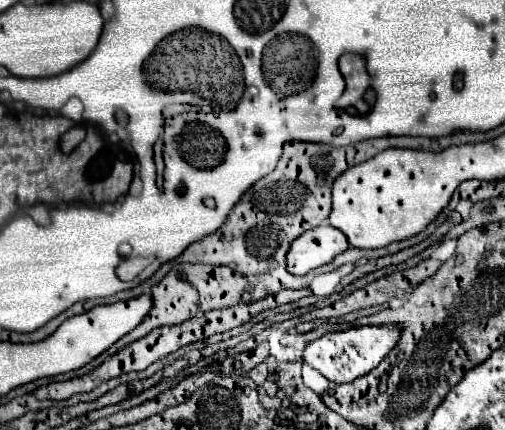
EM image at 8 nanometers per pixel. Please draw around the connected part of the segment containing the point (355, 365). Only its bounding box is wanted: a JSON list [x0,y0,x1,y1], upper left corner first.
[304,327,400,383]

